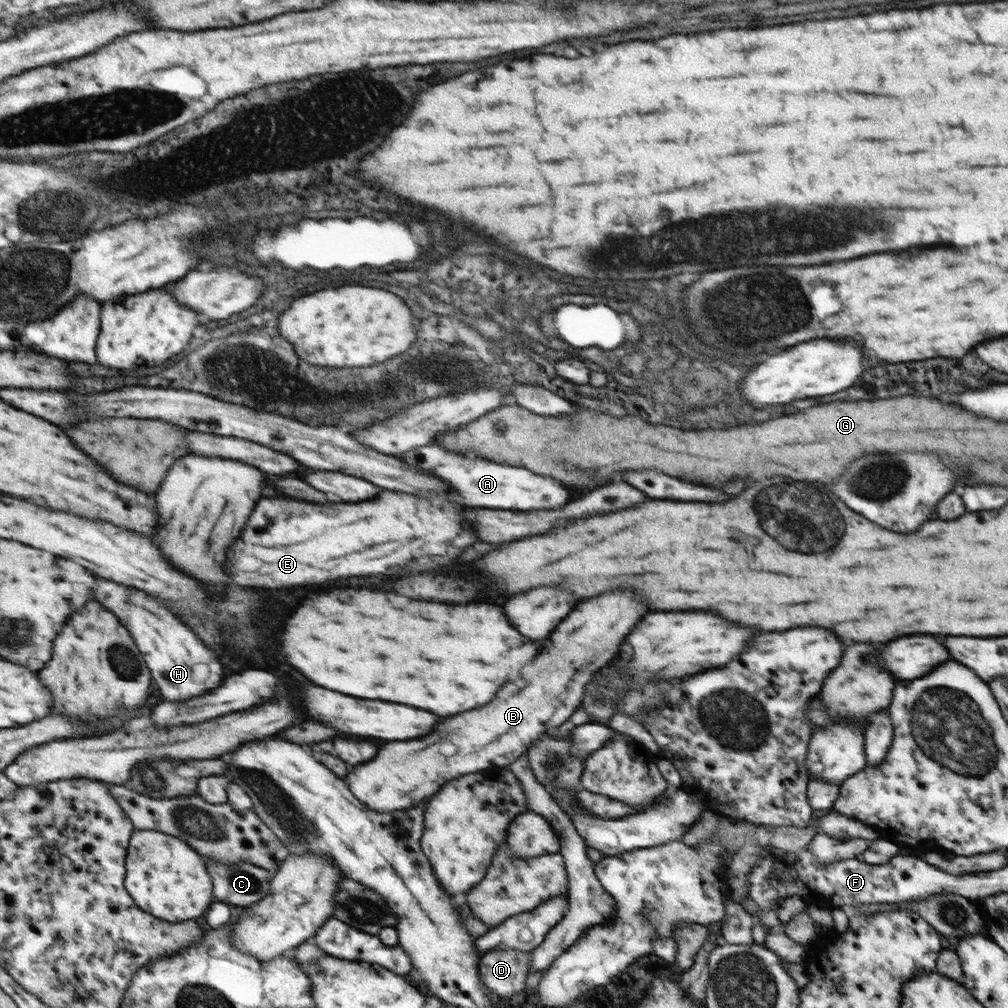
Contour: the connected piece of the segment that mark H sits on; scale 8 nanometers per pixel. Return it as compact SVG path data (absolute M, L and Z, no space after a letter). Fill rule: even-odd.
M99 576L97 589L93 589L93 594L95 601L111 610L125 628L128 628L140 651L145 652L146 663L149 668L153 668L153 676L163 692L163 700L183 703L183 700L201 696L223 682L223 664L217 660L215 652L205 646L205 642L191 627L183 624L169 608L157 602L152 595Z

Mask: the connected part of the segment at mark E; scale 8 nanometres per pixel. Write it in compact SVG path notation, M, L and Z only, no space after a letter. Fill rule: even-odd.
M379 490L379 494L365 502L341 502L341 504L309 504L309 502L293 502L283 498L265 498L257 504L249 524L243 534L231 544L227 552L229 564L225 570L233 578L233 582L249 588L283 588L283 586L313 586L325 584L339 578L349 576L371 576L371 574L387 574L387 576L403 576L415 574L419 570L431 570L439 566L453 564L457 556L461 556L463 548L477 542L477 534L463 520L461 512L465 508L449 502L441 496L415 496L393 490Z

